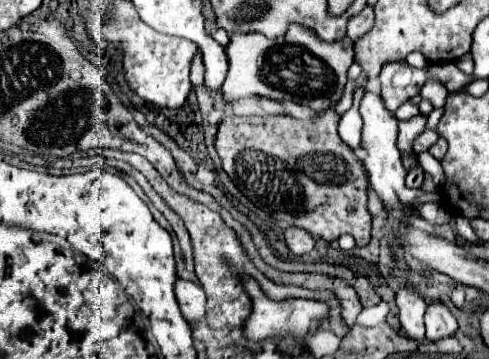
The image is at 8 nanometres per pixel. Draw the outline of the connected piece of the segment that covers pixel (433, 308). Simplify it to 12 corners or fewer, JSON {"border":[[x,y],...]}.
{"border":[[443,303],[425,313],[429,341],[441,341],[459,329]]}

